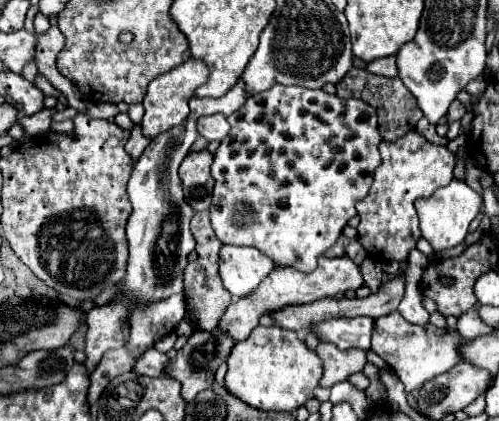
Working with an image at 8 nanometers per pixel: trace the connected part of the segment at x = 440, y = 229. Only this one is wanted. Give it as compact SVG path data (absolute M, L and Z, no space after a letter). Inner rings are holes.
M453 179L449 185L437 189L431 197L417 199L415 209L419 213L421 235L431 243L431 247L435 251L451 249L451 247L459 245L467 237L469 225L479 215L481 205L483 205L483 199L481 199L481 195L477 191L473 191L465 181Z

